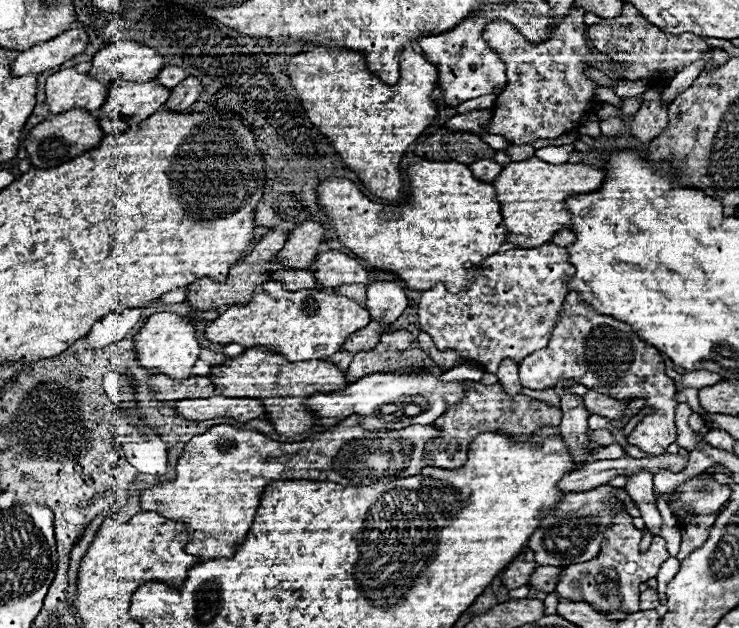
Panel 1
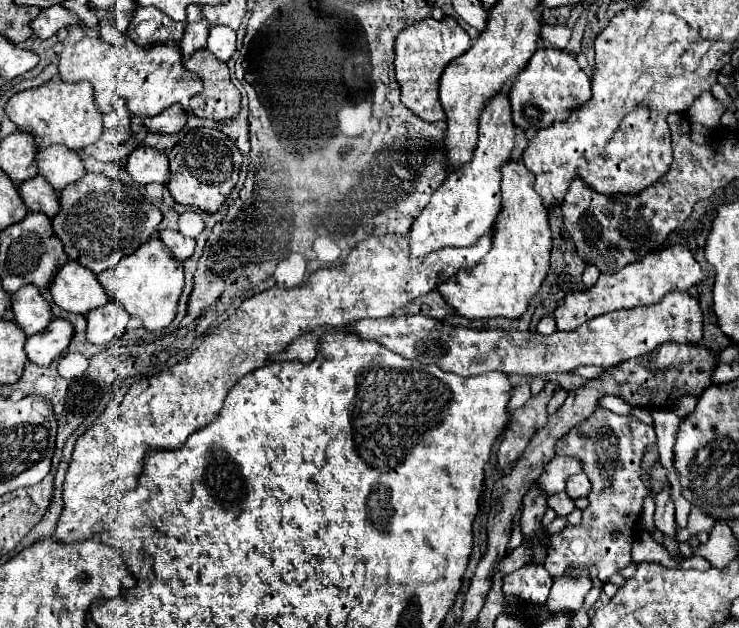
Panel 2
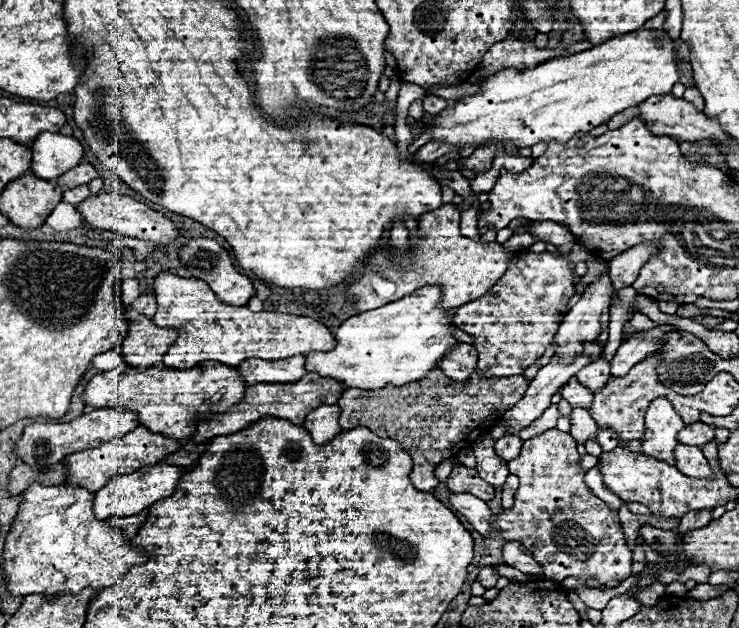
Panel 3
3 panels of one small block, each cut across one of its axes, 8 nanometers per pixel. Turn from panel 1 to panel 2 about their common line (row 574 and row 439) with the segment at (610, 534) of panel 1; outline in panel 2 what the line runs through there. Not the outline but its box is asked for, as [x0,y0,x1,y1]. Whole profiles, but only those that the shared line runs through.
[544,410,656,580]

